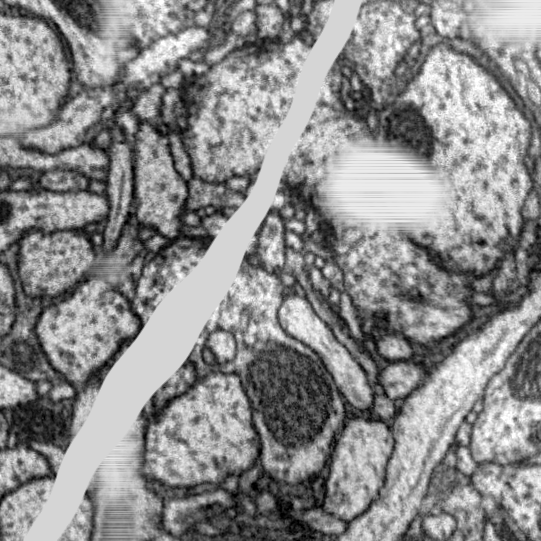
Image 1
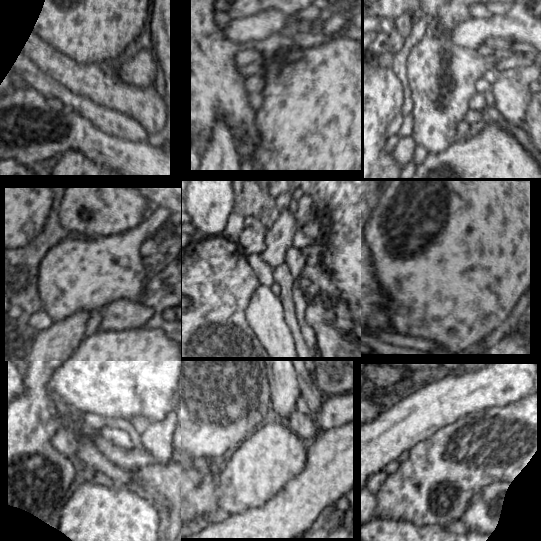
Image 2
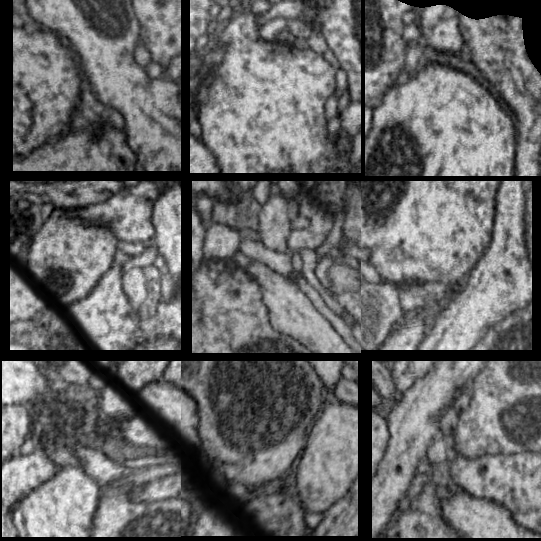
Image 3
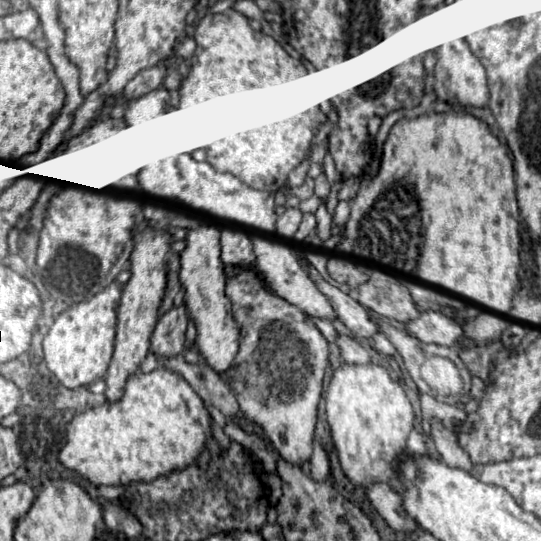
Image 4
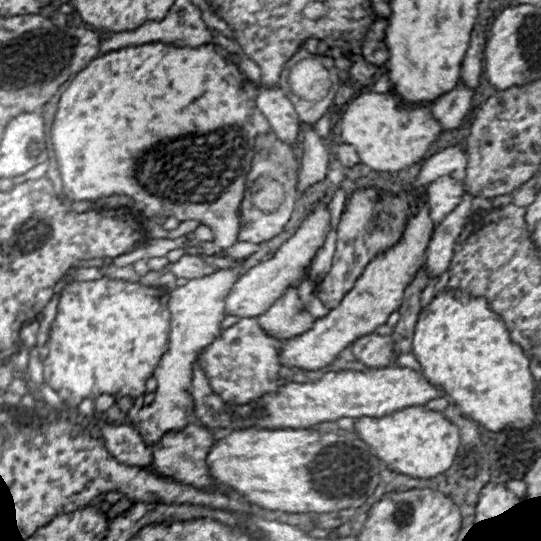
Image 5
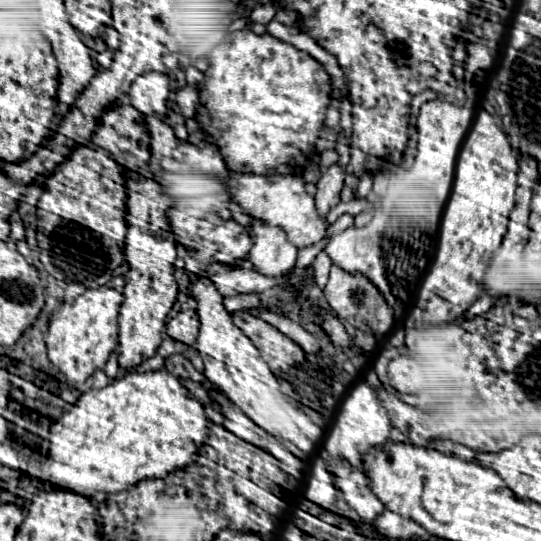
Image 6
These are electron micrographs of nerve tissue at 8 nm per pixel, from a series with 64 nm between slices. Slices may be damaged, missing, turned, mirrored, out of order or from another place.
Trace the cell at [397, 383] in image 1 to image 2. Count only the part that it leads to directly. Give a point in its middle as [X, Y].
[336, 411]

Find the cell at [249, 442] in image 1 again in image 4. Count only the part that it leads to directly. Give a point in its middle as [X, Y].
[159, 422]

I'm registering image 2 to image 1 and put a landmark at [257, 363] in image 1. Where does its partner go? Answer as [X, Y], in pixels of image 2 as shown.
[207, 331]

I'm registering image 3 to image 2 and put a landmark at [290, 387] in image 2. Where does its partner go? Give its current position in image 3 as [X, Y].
[336, 369]

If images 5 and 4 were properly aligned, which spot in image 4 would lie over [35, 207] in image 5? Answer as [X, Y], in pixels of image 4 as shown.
[398, 87]

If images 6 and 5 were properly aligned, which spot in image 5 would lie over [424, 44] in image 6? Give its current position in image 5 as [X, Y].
[17, 210]

